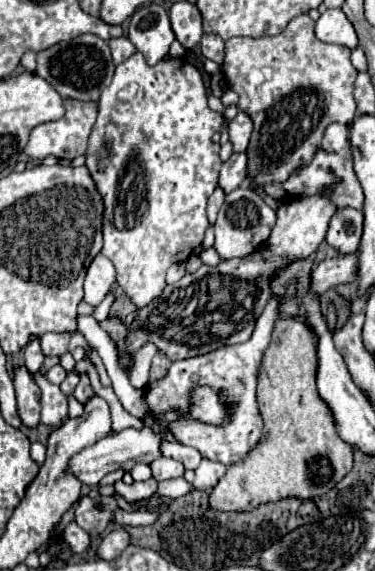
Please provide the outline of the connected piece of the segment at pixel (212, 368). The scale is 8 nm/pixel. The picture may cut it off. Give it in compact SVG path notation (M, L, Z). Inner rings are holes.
M277 295L267 301L249 341L237 343L237 345L225 345L225 347L219 347L217 351L189 357L183 361L173 361L169 371L165 373L165 377L149 381L149 385L145 389L145 401L147 401L151 415L157 417L159 421L165 421L163 417L169 411L175 411L177 419L167 423L169 431L177 437L179 443L195 447L203 459L219 461L225 465L237 463L261 439L263 419L261 419L259 403L257 403L257 375L261 371L263 353L271 343L273 325L281 317L279 305L281 305L281 299L277 299ZM203 385L213 387L213 391L217 391L221 395L221 403L225 403L225 407L229 407L229 411L231 411L227 423L223 423L221 427L213 427L209 423L201 423L201 421L195 421L189 417L191 393Z

